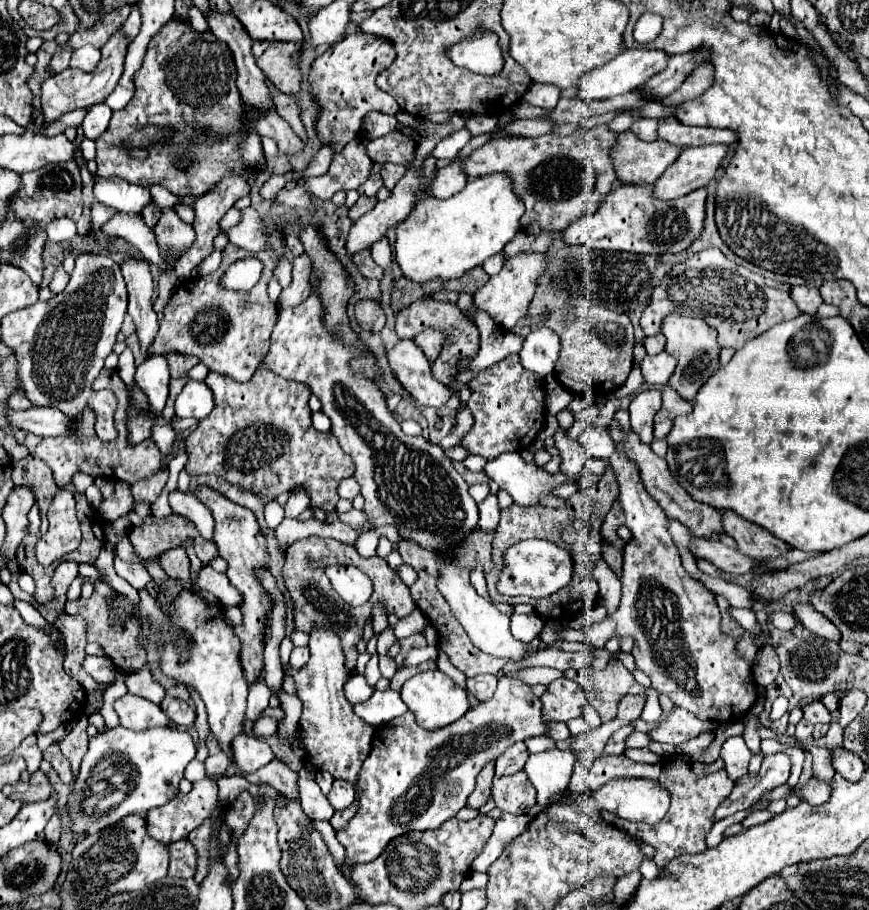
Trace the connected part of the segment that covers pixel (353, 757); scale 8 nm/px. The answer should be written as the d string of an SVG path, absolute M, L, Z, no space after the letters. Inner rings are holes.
M315 628L311 632L309 650L311 658L303 668L293 670L287 666L289 674L295 680L297 696L303 702L303 714L299 724L305 732L307 762L319 770L327 770L335 778L343 778L355 784L357 772L360 771L367 754L371 752L373 728L355 716L353 706L343 694L343 684L349 676L345 672L345 656L341 652L339 636L331 630Z

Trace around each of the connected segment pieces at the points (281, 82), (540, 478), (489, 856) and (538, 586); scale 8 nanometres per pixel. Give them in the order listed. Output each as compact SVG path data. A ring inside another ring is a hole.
M255 42L253 56L257 66L285 94L297 94L301 88L301 44L297 42Z
M505 452L501 456L497 456L495 460L489 460L485 464L485 474L489 478L493 478L501 490L505 490L513 502L517 502L521 508L529 508L529 506L539 506L543 496L553 496L555 490L565 484L565 482L575 482L577 478L567 476L565 472L557 472L557 474L549 474L545 468L539 468L535 464L529 464L521 458L519 452Z
M501 814L495 822L495 828L493 828L493 836L489 838L485 850L473 860L471 864L471 870L473 872L487 872L487 868L491 866L491 862L495 862L503 850L505 844L509 844L515 836L519 836L527 824L531 822L531 816L527 814L521 814L521 816L513 816L513 814Z
M551 540L519 542L505 552L505 560L507 560L507 566L501 574L501 580L497 582L497 590L507 596L523 594L523 596L533 596L533 598L543 598L565 588L573 576L571 552L565 548L559 548Z

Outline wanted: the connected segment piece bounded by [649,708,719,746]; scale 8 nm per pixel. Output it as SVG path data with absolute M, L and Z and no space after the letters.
M675 708L673 714L657 728L653 730L649 736L657 742L667 742L667 744L681 744L687 740L697 738L703 732L715 732L719 728L719 722L711 722L711 720L697 720L697 716L693 716L689 710L685 708Z

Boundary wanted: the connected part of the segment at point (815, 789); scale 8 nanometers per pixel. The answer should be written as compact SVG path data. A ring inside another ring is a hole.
M809 780L801 790L795 788L795 794L799 794L803 800L807 800L809 804L823 804L829 800L829 782L817 782L817 780Z

